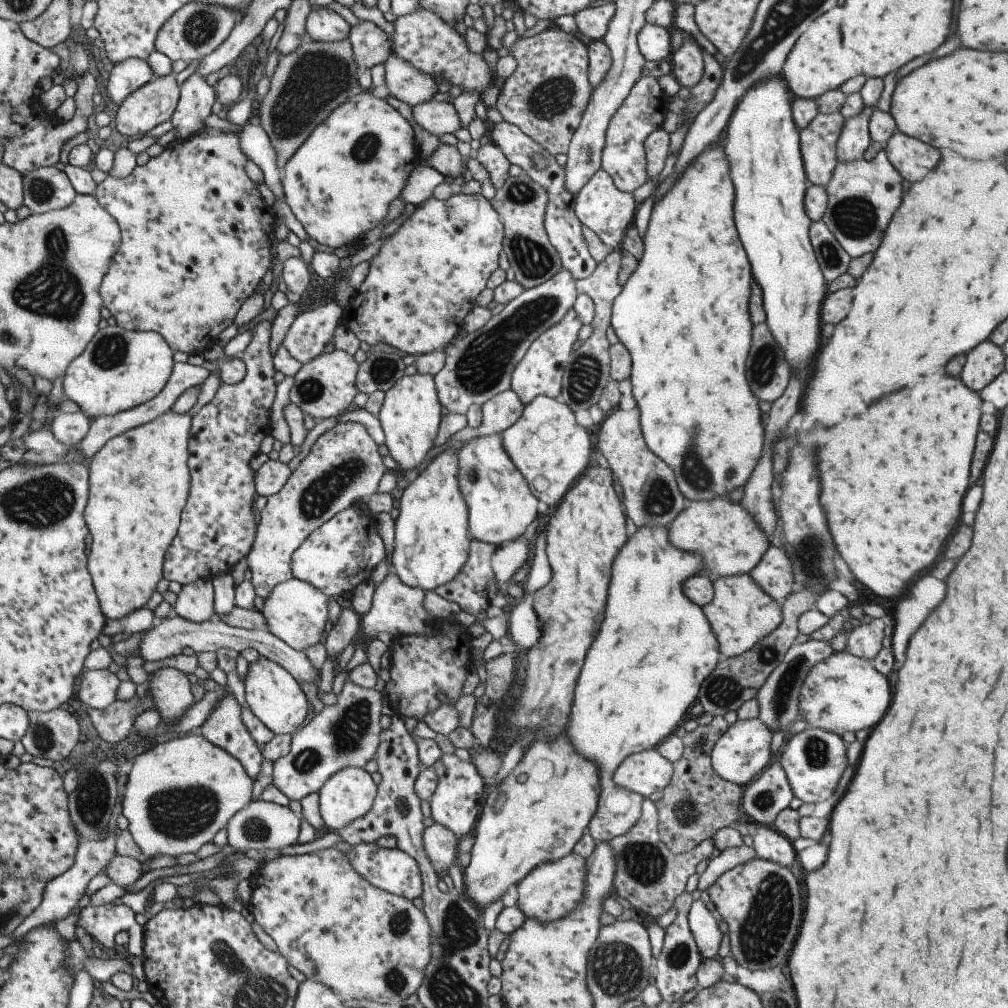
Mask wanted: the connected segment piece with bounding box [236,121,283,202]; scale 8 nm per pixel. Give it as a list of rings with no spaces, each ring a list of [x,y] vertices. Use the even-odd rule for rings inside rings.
[[[257,121],[248,122],[238,128],[236,132],[238,142],[242,152],[248,156],[248,159],[260,166],[264,173],[264,183],[276,197],[276,201],[283,201],[283,187],[281,184],[282,172],[278,168],[278,154],[276,146],[270,142],[270,136],[261,128]]]

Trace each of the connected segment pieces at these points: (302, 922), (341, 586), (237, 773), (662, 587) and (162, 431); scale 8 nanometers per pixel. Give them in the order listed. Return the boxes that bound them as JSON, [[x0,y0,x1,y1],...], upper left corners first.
[[250,849,432,1004],[292,506,385,596],[122,734,253,862],[568,526,721,776],[84,411,191,620]]

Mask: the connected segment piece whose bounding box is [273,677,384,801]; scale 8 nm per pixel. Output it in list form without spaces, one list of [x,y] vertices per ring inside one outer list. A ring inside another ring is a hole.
[[[349,677],[346,678],[344,688],[338,694],[337,703],[324,706],[322,711],[315,714],[302,730],[292,735],[290,753],[273,763],[274,786],[290,801],[302,801],[306,796],[314,792],[320,792],[322,786],[328,782],[328,778],[332,778],[332,774],[336,774],[336,772],[340,772],[344,768],[350,768],[350,766],[364,768],[370,760],[375,758],[376,750],[378,750],[380,744],[383,695],[376,688],[362,688],[354,684]]]

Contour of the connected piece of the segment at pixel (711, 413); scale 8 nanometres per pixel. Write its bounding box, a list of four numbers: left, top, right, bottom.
[611,139,766,502]

